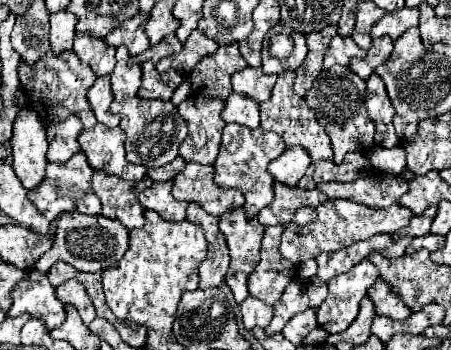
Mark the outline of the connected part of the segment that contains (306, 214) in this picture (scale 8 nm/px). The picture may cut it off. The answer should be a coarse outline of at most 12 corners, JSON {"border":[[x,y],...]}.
{"border":[[303,208],[297,211],[293,220],[294,223],[304,226],[313,222],[315,208]]}

